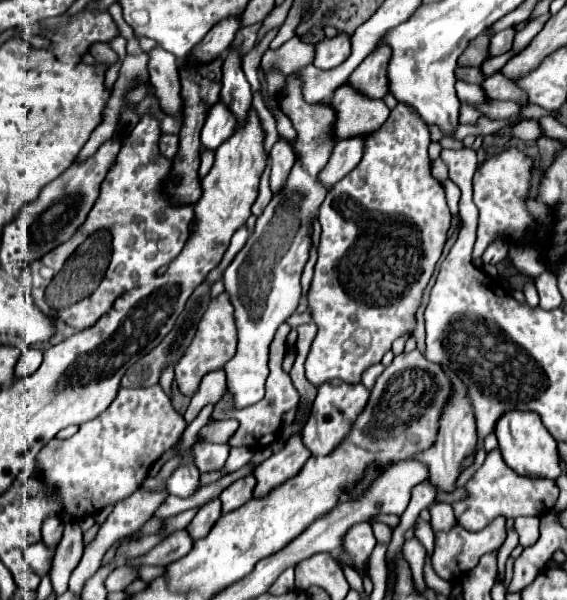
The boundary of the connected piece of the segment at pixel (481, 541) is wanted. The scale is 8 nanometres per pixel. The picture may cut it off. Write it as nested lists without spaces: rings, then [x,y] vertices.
[[[498,515],[484,529],[480,529],[476,533],[470,533],[470,531],[462,529],[460,525],[454,525],[450,531],[434,533],[434,535],[436,535],[436,541],[434,541],[434,553],[432,553],[432,567],[438,577],[442,577],[446,581],[456,581],[456,569],[464,575],[478,565],[482,555],[494,553],[500,549],[500,545],[506,539],[506,517]]]

